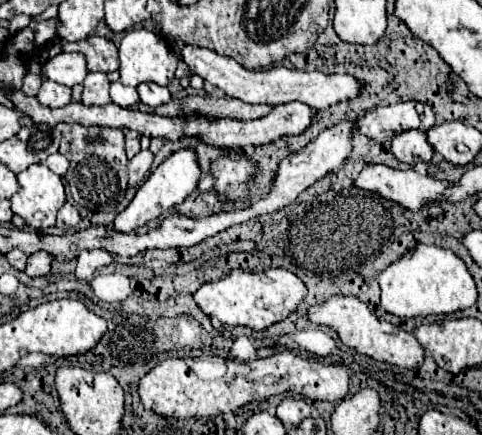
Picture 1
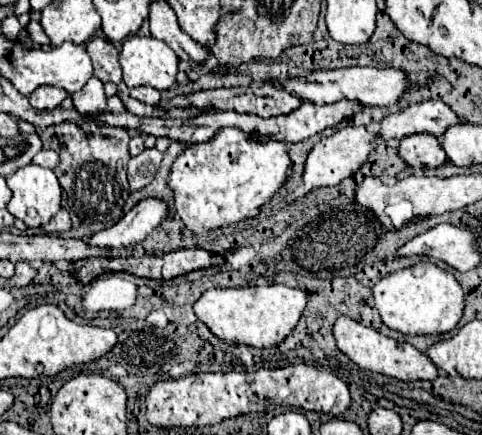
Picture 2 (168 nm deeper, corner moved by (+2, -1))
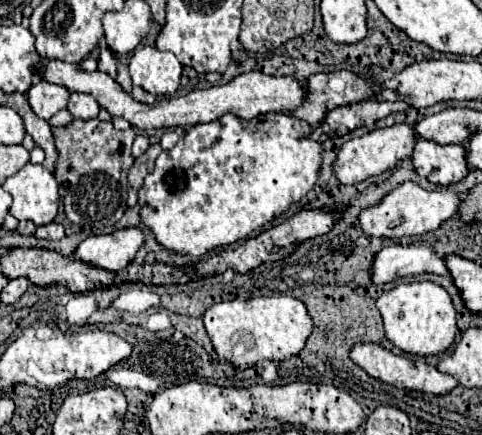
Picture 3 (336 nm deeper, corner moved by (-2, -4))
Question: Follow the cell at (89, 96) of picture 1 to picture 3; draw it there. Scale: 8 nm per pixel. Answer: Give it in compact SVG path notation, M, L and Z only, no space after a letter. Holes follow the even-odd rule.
M72 93L66 107L74 119L94 119L100 111L98 101L88 93Z

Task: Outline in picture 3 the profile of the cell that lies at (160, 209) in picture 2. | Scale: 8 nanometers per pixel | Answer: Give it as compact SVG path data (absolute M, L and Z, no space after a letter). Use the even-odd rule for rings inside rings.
M128 227L110 235L84 239L76 247L74 257L84 263L92 263L92 267L104 267L106 271L122 271L134 259L142 243L144 237L140 229Z

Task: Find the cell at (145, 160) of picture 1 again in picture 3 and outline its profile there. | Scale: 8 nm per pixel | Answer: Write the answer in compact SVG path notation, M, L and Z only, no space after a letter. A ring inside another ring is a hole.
M156 143L156 145L150 145L148 147L148 151L142 155L142 157L138 157L136 161L134 161L134 165L130 167L130 173L128 173L128 207L134 207L136 205L136 199L138 199L138 189L140 189L140 185L142 185L142 179L152 171L152 167L154 167L154 161L156 161L156 157L160 155L160 151L162 151L162 147L160 147L160 143Z

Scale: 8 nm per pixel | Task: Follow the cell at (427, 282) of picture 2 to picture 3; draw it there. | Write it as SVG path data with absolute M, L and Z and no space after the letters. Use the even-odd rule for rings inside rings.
M402 283L392 291L386 291L376 301L376 307L384 319L386 337L394 347L412 355L440 355L456 337L456 309L450 295L436 283Z

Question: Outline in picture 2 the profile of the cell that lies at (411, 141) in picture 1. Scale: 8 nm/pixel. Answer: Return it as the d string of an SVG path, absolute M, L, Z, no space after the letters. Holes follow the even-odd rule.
M416 134L400 140L400 158L412 168L436 168L446 162L446 154L432 134Z

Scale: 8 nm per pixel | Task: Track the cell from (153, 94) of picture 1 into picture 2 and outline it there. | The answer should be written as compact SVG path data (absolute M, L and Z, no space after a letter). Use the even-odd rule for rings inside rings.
M136 86L130 90L130 96L144 102L144 104L152 104L152 106L158 106L160 104L160 90L152 88L152 86Z

